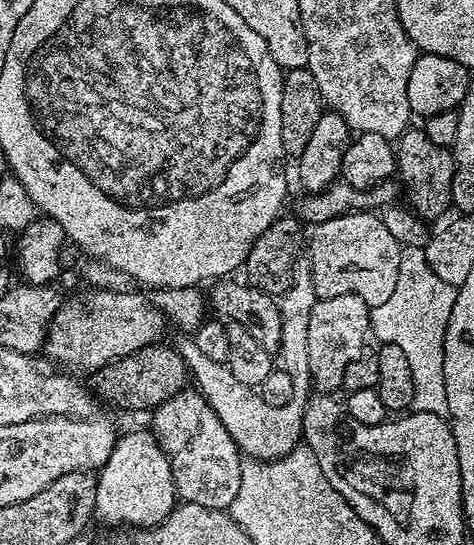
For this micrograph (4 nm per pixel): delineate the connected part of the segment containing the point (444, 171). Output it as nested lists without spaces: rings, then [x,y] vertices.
[[[409,128],[404,131],[403,134],[400,135],[399,138],[395,139],[394,142],[394,149],[396,153],[396,168],[395,173],[398,175],[399,181],[402,183],[404,181],[404,186],[408,189],[408,201],[407,205],[410,207],[412,213],[416,214],[417,217],[423,220],[431,220],[430,218],[440,218],[443,216],[447,210],[450,210],[452,206],[452,181],[454,180],[454,160],[452,159],[452,152],[449,147],[446,146],[439,146],[438,144],[434,144],[433,140],[430,140],[430,136],[427,135],[427,132],[423,128]]]

